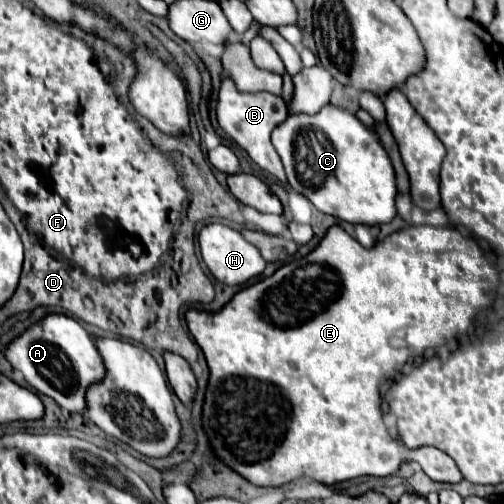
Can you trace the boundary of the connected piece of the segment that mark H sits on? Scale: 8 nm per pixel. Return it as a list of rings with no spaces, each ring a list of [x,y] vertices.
[[[220,223],[206,225],[198,235],[198,243],[200,243],[200,251],[202,251],[202,259],[204,259],[206,267],[224,285],[242,285],[264,273],[266,261],[262,259],[258,249],[254,245],[250,245],[238,231],[234,231],[226,225],[220,225]]]

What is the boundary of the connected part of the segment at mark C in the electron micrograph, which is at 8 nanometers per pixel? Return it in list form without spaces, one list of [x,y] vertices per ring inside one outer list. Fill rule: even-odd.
[[[326,105],[318,115],[302,115],[290,113],[288,119],[274,129],[272,143],[284,163],[288,183],[294,191],[304,195],[318,211],[332,215],[336,219],[348,221],[352,225],[382,225],[390,223],[396,217],[396,177],[390,159],[382,143],[370,133],[352,113],[338,109],[334,105]]]

